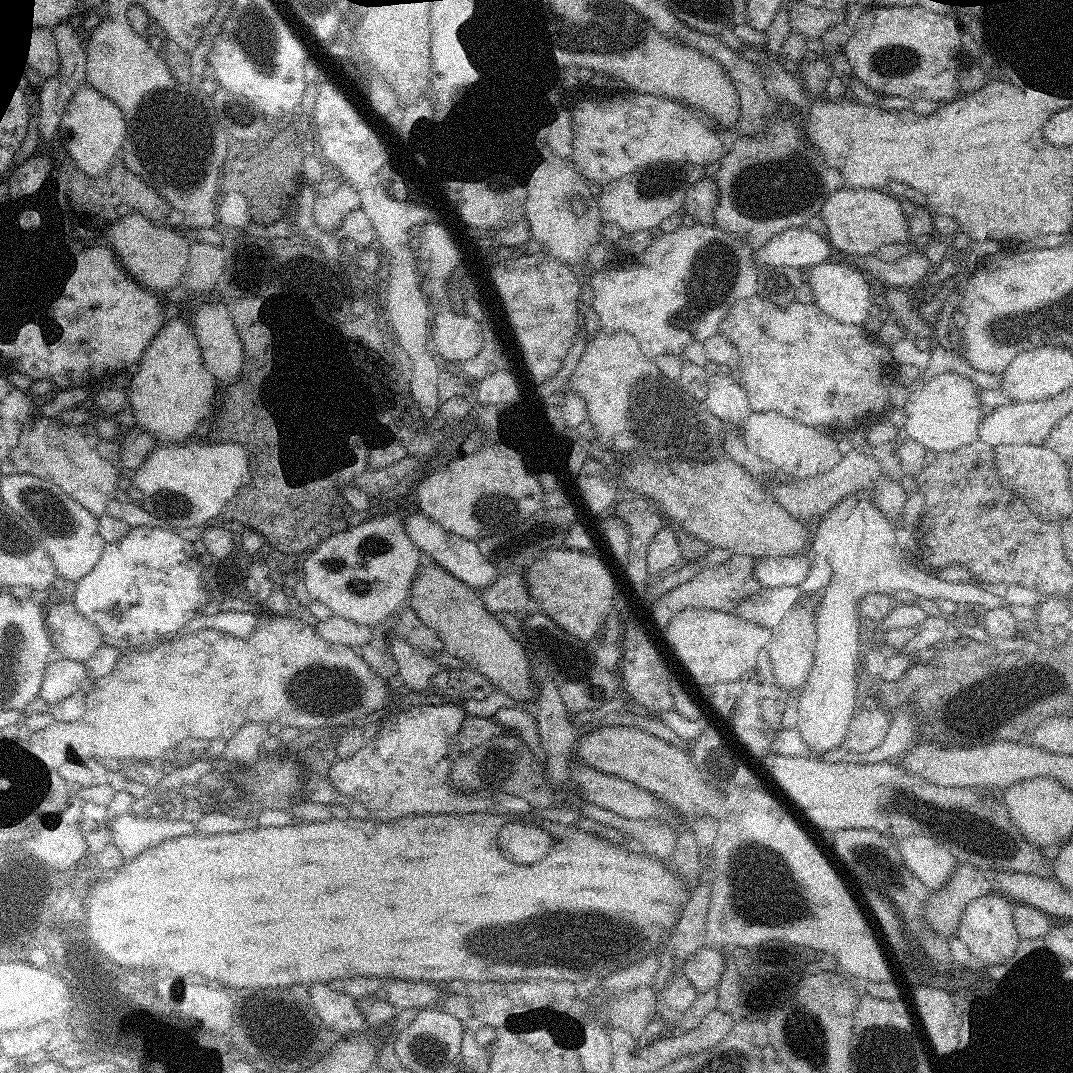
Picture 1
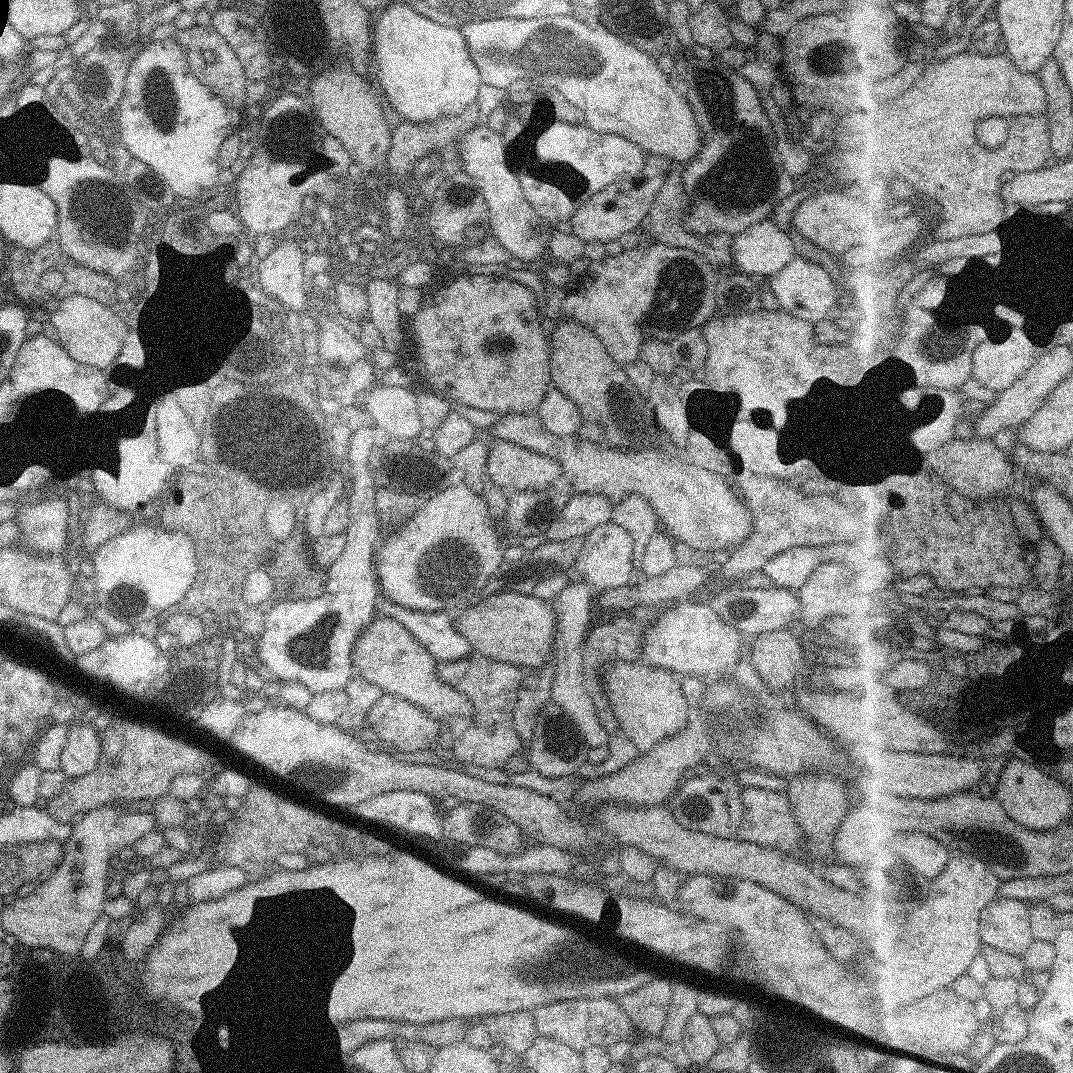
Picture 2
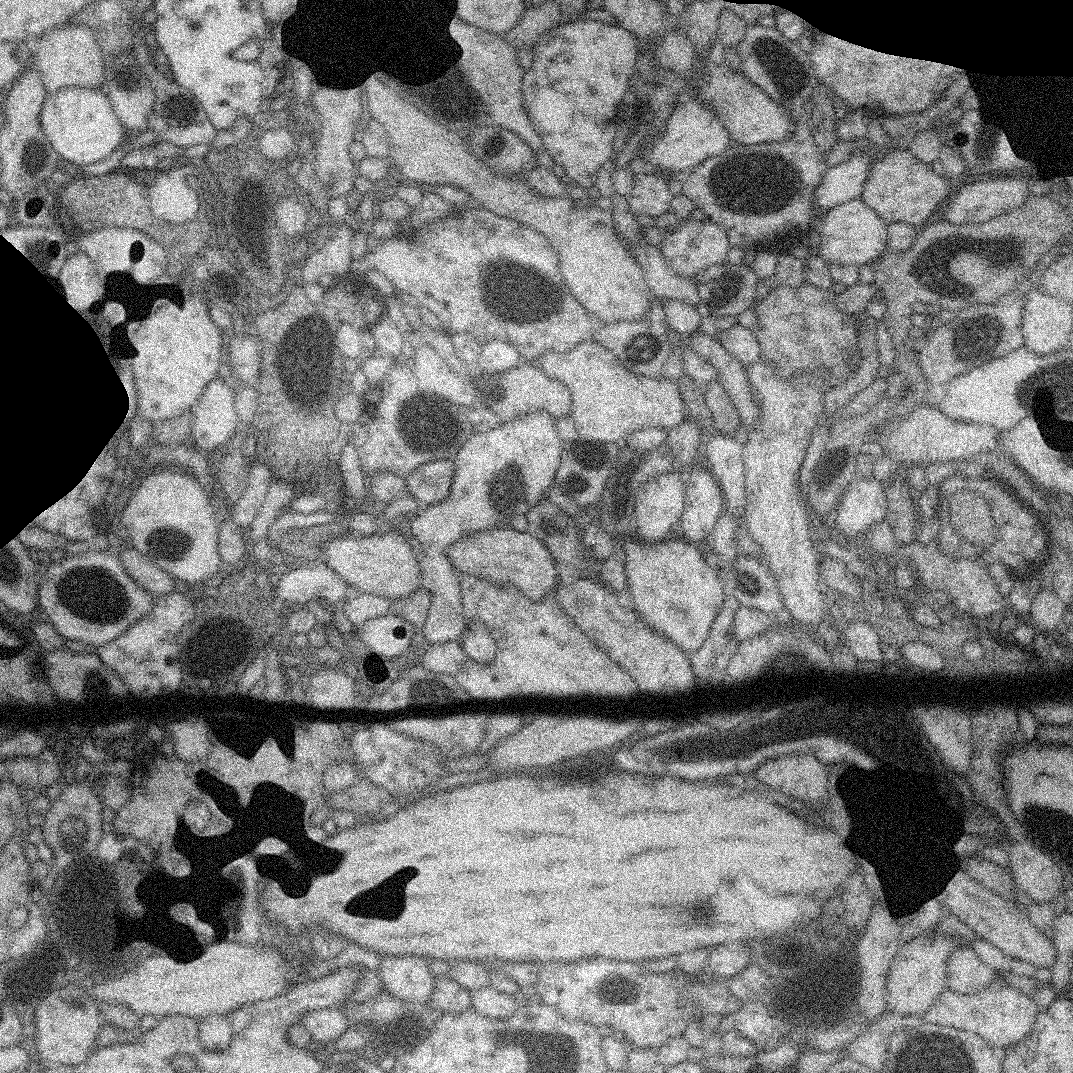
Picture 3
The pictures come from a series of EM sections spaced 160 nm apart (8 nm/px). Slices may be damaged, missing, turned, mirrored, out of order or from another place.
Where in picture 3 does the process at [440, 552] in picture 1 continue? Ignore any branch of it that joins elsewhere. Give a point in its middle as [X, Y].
[479, 643]

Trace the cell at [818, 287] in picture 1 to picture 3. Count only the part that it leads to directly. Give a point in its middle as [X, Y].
[852, 235]

